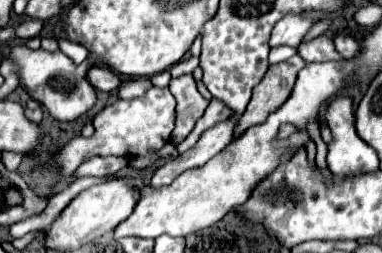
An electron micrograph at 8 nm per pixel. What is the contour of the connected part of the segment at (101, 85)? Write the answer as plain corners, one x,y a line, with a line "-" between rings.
92,67
88,71
88,81
90,81
90,85
94,85
94,89
106,91
106,93
114,91
120,85
116,73
108,67

